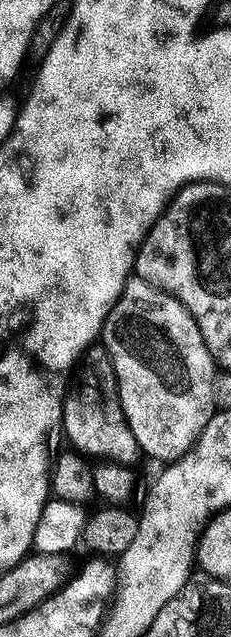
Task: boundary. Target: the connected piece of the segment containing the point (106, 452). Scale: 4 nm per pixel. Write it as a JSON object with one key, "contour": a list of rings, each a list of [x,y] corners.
{"contour":[[[103,344],[88,347],[71,379],[68,393],[64,396],[62,434],[72,441],[73,451],[89,459],[117,466],[132,466],[141,461],[140,445],[138,440],[134,440],[134,432],[130,432],[130,424],[122,412],[114,364]]]}

